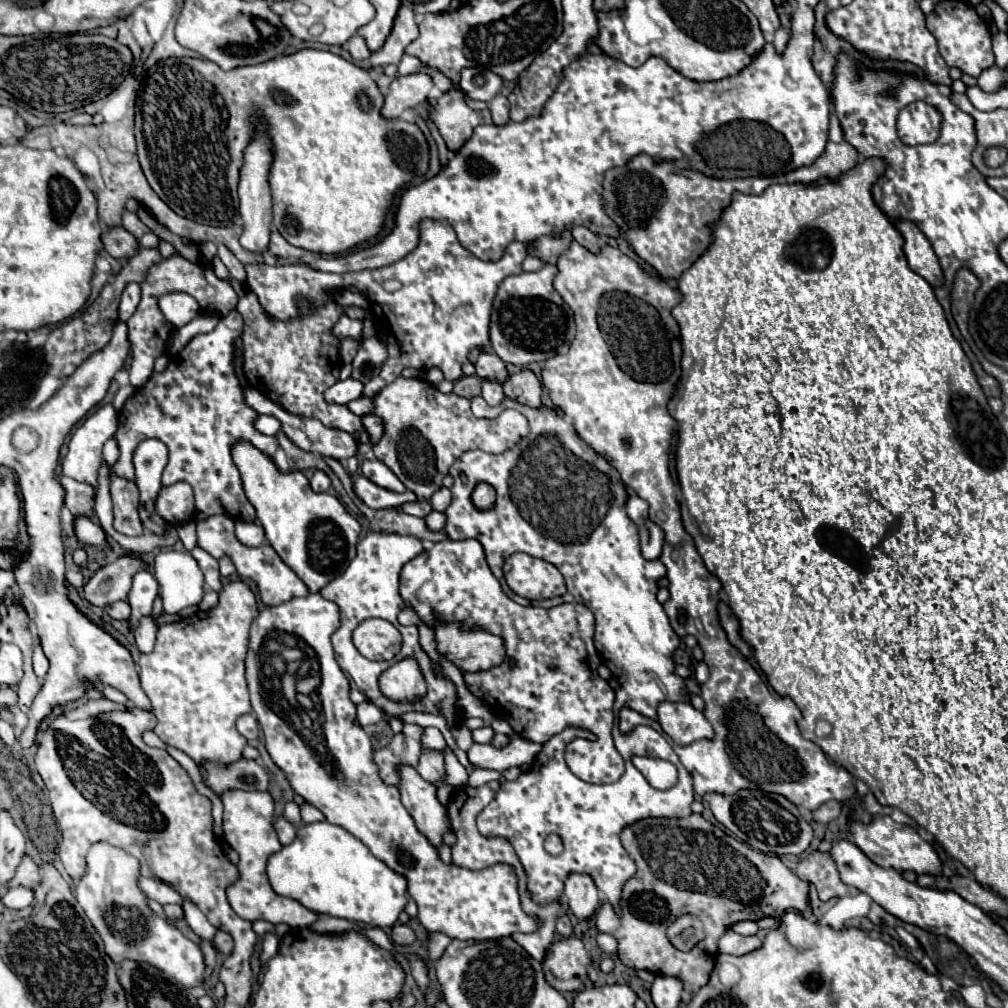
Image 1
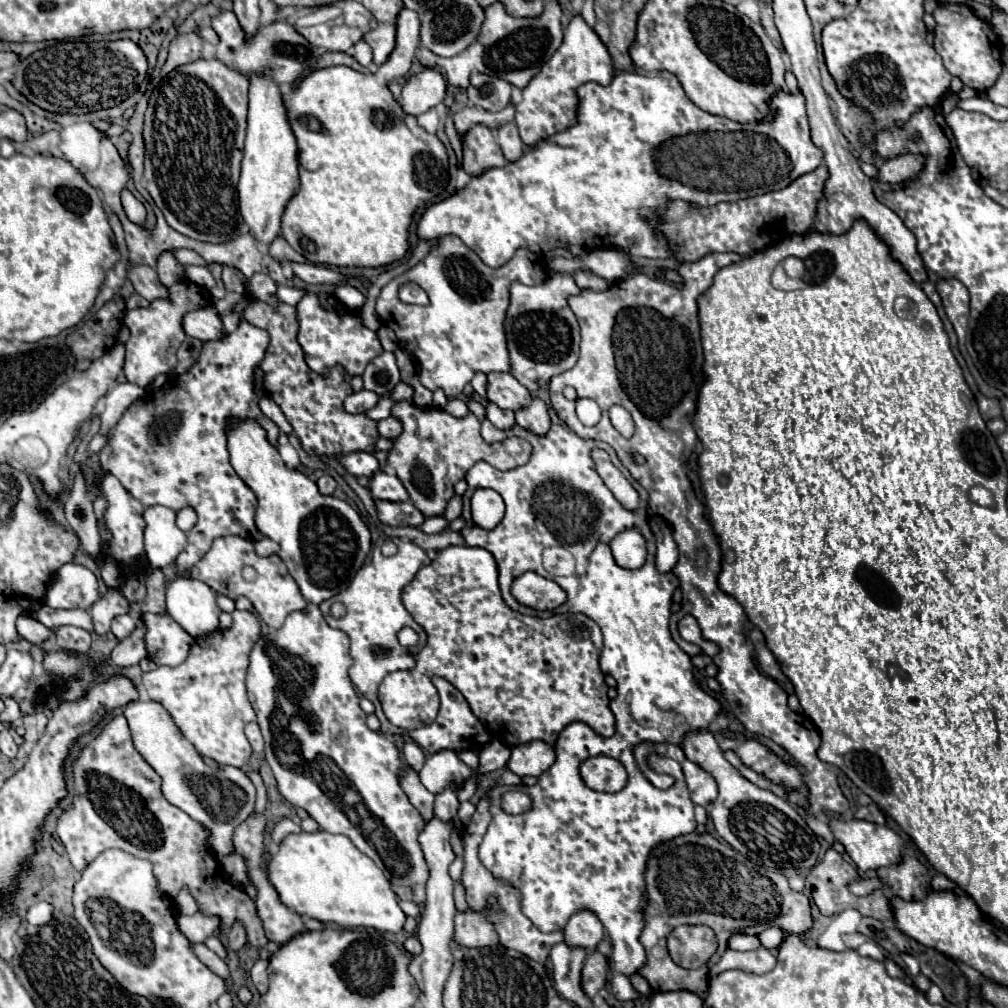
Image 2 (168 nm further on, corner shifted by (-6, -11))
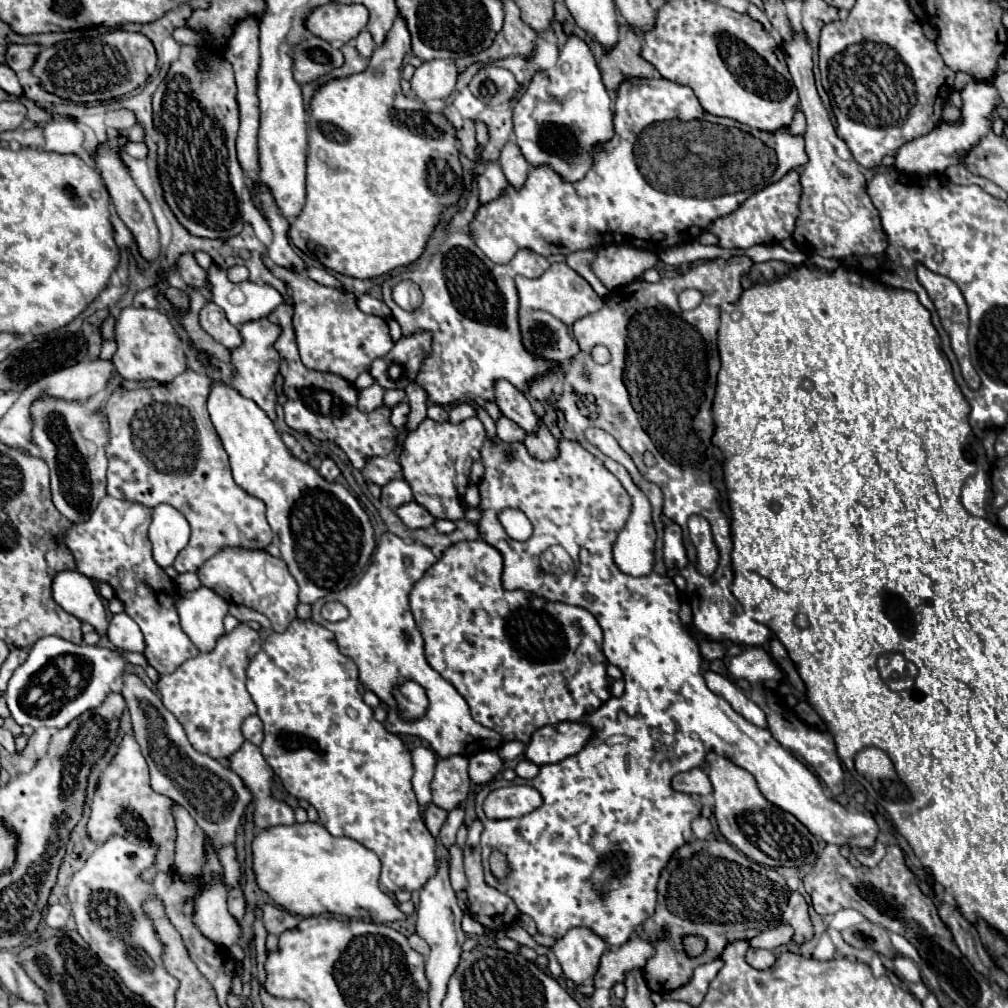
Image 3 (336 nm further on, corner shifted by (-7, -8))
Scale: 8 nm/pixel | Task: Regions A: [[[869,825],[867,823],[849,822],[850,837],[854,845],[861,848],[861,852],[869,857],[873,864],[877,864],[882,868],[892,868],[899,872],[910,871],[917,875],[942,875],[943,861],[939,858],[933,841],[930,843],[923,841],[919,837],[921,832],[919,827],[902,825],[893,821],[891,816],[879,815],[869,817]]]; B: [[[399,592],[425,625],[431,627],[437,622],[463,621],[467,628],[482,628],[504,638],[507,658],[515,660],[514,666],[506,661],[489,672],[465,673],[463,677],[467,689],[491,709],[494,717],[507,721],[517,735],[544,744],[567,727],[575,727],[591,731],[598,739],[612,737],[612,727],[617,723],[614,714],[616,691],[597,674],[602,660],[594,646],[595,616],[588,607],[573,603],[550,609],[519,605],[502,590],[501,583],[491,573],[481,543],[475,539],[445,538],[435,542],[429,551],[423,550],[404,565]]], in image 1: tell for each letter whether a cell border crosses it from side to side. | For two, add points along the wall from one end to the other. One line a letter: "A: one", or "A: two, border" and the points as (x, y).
A: one
B: one

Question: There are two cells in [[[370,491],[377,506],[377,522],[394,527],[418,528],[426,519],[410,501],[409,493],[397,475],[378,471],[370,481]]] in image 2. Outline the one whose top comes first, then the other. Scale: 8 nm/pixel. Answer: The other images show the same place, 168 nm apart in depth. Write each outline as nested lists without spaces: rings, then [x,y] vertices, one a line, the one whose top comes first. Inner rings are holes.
[[[381,470],[372,476],[370,481],[370,491],[375,501],[384,500],[398,503],[410,500],[407,489],[403,486],[397,475],[391,476]]]
[[[384,500],[375,501],[378,511],[377,522],[394,527],[420,527],[426,519],[424,514],[410,500],[392,503]]]

